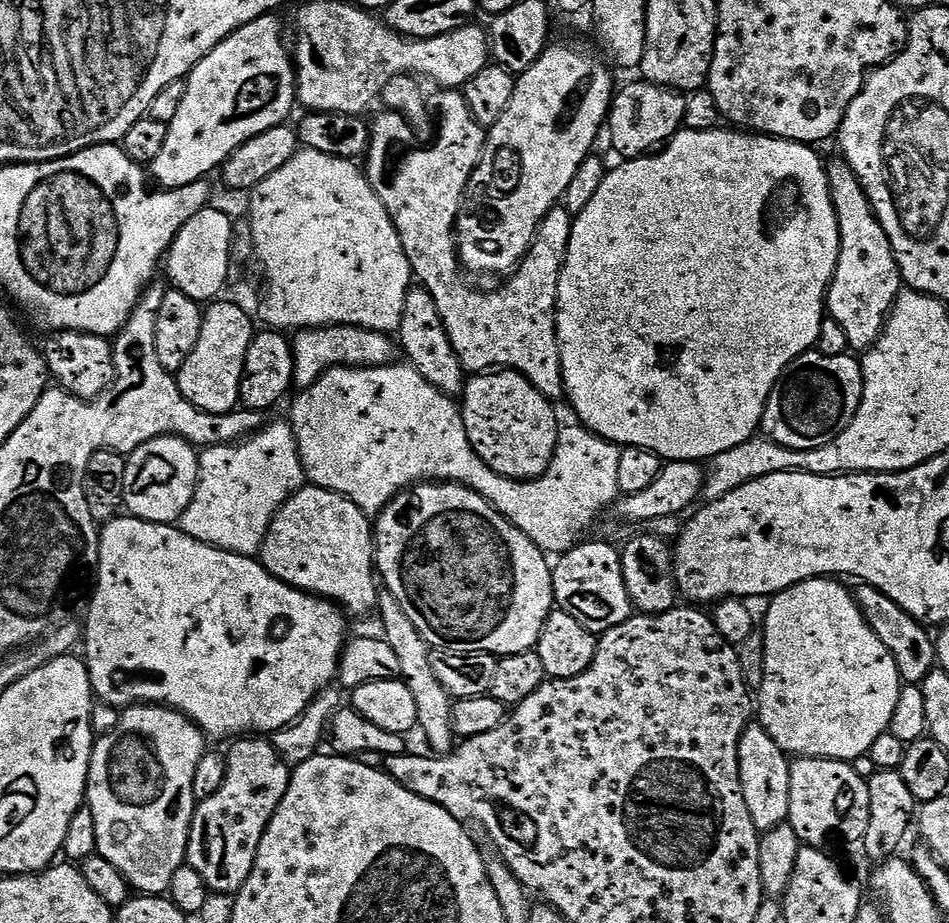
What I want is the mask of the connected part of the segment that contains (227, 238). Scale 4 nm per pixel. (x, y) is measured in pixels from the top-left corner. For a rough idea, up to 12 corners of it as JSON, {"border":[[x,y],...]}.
{"border":[[202,209],[166,253],[171,283],[212,302],[230,280],[231,215]]}

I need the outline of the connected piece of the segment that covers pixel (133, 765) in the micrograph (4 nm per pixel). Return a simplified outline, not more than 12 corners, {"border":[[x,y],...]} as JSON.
{"border":[[134,704],[95,741],[96,851],[137,893],[186,862],[206,737]]}

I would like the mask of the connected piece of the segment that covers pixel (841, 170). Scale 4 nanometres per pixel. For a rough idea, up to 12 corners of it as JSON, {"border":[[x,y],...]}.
{"border":[[827,169],[840,253],[826,312],[875,346],[900,296],[890,238],[854,170]]}

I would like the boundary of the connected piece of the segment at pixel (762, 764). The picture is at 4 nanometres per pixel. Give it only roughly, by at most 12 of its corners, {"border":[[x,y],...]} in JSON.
{"border":[[759,722],[738,752],[756,831],[788,819],[789,757]]}

